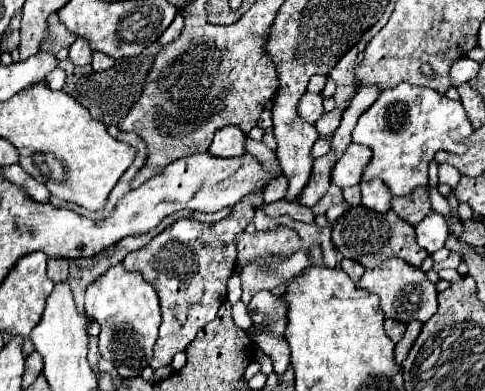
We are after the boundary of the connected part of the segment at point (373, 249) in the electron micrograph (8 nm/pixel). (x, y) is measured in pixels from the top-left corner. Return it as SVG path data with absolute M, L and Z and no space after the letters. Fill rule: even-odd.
M363 205L351 207L343 217L339 217L333 223L333 243L341 251L343 257L349 257L349 259L361 263L367 269L379 267L387 259L393 259L393 257L399 257L413 267L421 267L423 259L429 255L423 247L417 245L413 225L407 225L407 221L399 219L393 211L379 213L379 211L367 209Z

